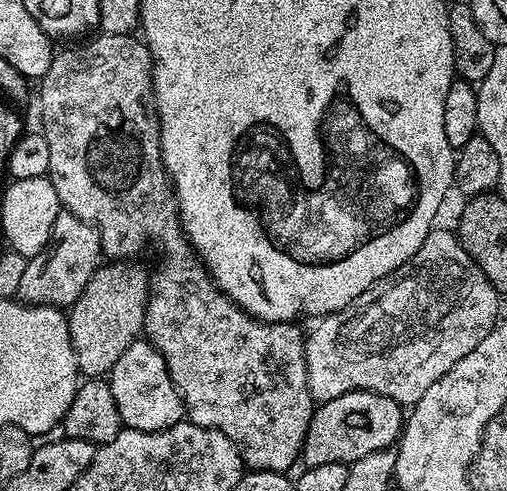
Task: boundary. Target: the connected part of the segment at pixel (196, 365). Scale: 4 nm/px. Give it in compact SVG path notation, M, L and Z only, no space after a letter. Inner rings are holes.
M99 32L98 37L91 39L87 45L78 45L75 49L55 52L52 67L40 78L42 85L42 125L40 132L48 139L50 154L50 172L48 174L52 187L56 187L56 195L60 199L63 210L80 219L84 219L97 229L100 235L103 254L110 259L134 259L145 245L159 245L162 248L162 262L158 265L158 274L153 274L150 283L150 298L146 300L145 340L164 355L164 363L174 388L182 396L185 416L200 427L218 429L238 449L243 466L247 470L260 473L286 473L295 464L299 464L302 456L302 444L310 426L310 420L316 408L314 396L308 387L308 371L306 370L306 337L292 321L261 321L250 313L245 313L228 294L218 288L218 284L210 275L206 264L198 257L198 252L186 237L182 229L182 220L178 214L178 200L174 194L174 185L166 173L162 162L162 144L158 138L158 115L154 107L154 56L141 36L125 33L112 35Z

